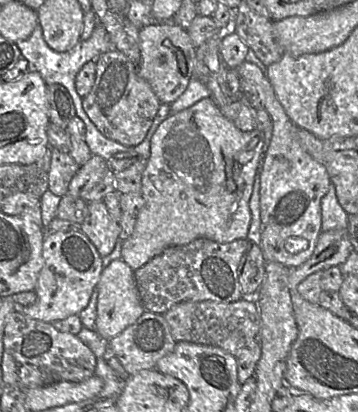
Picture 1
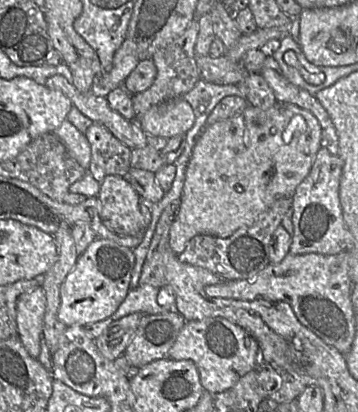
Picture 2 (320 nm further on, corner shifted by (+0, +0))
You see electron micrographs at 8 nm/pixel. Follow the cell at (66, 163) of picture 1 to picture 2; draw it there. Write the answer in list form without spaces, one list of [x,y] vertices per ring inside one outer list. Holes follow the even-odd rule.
[[[93,123],[84,134],[91,148],[91,159],[86,173],[101,182],[106,176],[124,177],[129,172],[132,149],[98,123]]]

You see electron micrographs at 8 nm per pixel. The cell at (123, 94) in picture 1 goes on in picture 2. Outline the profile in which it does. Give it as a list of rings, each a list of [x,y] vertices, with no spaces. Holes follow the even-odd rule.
[[[194,19],[184,33],[166,46],[158,49],[151,57],[157,74],[153,84],[145,91],[132,96],[133,110],[135,116],[142,116],[152,106],[182,98],[192,90],[200,79],[200,72],[196,63],[195,44],[199,32],[198,20]]]

